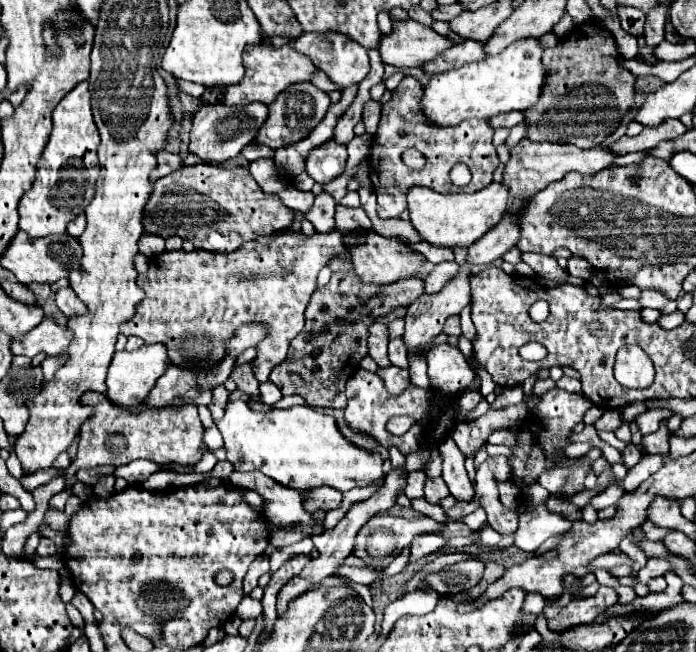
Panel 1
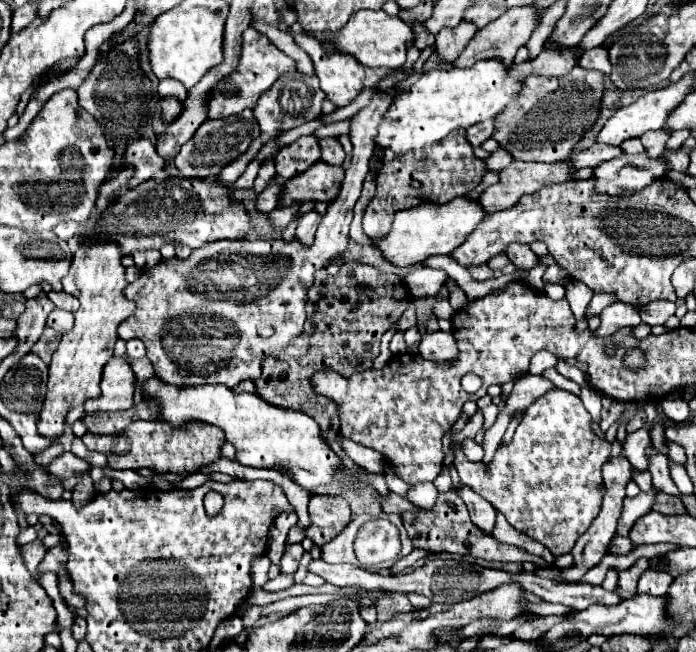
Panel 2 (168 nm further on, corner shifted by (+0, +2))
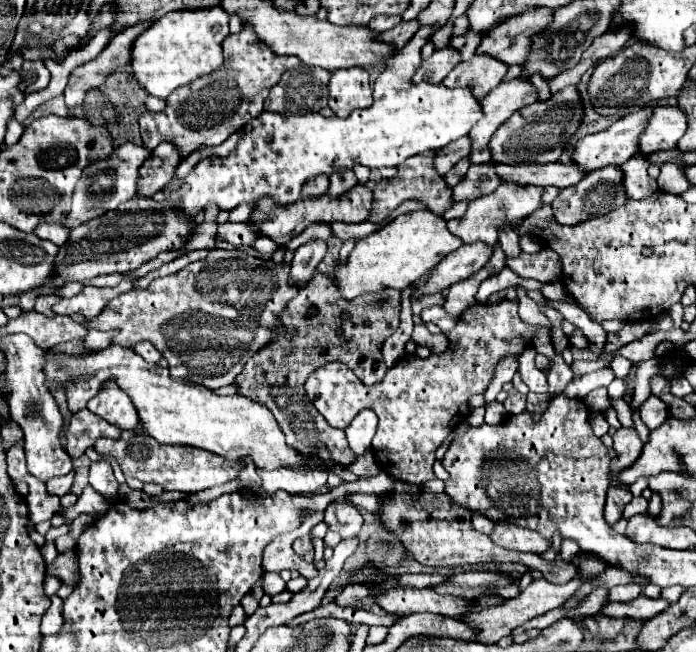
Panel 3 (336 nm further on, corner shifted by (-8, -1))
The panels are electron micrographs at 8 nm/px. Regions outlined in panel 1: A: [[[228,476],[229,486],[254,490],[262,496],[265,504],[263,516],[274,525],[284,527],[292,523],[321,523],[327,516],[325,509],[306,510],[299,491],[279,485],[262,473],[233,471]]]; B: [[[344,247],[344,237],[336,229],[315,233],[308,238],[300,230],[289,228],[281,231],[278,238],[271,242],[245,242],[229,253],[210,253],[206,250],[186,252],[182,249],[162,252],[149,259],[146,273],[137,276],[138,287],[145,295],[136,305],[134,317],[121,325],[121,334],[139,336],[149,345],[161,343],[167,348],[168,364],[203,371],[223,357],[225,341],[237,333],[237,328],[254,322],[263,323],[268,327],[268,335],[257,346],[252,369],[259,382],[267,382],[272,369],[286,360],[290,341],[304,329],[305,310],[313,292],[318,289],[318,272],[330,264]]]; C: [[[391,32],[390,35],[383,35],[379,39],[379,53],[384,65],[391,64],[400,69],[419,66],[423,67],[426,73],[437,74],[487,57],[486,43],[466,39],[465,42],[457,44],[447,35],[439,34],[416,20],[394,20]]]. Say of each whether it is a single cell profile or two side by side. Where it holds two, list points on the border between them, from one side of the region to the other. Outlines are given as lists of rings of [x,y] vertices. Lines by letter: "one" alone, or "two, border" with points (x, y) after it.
A: one
B: one
C: two, border (457, 45), (444, 50), (432, 60), (427, 61), (423, 66)

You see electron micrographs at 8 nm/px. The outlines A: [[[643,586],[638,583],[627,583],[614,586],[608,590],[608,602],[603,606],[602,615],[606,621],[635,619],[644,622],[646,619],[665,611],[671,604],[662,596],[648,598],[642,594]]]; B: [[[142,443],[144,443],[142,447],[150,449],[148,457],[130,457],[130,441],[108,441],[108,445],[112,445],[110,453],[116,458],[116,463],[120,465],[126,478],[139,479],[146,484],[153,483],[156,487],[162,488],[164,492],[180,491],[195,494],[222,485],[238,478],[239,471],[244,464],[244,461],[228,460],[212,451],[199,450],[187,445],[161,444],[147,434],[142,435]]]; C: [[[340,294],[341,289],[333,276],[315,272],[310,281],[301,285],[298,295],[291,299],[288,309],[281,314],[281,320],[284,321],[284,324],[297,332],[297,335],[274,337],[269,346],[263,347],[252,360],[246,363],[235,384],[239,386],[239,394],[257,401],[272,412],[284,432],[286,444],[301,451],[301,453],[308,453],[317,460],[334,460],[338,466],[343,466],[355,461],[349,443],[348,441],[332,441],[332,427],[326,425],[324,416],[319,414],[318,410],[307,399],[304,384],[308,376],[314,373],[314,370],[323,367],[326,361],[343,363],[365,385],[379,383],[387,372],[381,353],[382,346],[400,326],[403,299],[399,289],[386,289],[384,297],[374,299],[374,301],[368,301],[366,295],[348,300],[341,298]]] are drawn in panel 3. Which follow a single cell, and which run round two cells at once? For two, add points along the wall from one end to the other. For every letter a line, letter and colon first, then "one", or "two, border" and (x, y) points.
A: two, border (642, 596), (624, 601), (608, 602)
B: one
C: one

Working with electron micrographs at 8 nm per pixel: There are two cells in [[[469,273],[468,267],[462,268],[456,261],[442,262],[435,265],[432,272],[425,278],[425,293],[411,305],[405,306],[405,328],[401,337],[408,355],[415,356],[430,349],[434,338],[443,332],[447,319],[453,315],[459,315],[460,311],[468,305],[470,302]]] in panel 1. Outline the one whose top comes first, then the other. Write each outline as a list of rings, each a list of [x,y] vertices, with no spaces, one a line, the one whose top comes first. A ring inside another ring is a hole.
[[[456,261],[435,265],[432,272],[425,278],[425,293],[433,294],[442,291],[446,285],[459,276],[461,269],[462,267]]]
[[[463,267],[459,271],[459,276],[446,285],[442,291],[433,294],[424,293],[421,298],[414,300],[411,305],[405,306],[405,328],[401,337],[408,355],[415,356],[430,349],[434,338],[440,332],[443,332],[443,326],[447,319],[453,317],[453,315],[459,315],[460,311],[468,305],[470,302],[469,273],[469,268]]]

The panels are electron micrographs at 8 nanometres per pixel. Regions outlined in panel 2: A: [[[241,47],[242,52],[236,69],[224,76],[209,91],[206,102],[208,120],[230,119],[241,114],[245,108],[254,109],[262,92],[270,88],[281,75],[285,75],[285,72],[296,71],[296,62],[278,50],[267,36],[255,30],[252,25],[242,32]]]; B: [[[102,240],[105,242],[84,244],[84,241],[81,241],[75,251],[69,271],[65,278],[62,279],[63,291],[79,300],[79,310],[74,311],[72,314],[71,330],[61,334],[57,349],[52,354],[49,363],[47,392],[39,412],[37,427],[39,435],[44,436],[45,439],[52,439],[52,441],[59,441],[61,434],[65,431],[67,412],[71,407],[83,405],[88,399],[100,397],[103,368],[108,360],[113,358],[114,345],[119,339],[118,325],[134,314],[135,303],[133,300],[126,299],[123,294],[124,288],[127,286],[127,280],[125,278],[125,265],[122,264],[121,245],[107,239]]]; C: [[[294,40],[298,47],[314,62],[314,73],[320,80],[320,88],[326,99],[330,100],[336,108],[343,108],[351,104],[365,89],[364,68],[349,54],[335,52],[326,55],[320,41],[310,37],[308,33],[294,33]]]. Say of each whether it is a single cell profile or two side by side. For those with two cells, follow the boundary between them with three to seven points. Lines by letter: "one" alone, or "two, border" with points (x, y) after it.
A: one
B: one
C: one

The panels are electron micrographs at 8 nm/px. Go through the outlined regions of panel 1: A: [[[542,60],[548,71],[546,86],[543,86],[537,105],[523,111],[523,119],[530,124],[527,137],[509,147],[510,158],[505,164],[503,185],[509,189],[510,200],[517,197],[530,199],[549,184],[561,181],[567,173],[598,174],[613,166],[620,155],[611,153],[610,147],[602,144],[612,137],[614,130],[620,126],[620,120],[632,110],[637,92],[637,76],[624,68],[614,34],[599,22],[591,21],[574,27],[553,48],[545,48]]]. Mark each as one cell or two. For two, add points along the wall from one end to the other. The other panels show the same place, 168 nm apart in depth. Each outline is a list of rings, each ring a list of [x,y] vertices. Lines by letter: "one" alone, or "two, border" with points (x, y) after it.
A: two, border (527, 137), (534, 141), (571, 142), (581, 148), (601, 146)

